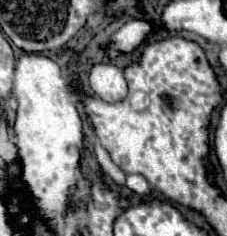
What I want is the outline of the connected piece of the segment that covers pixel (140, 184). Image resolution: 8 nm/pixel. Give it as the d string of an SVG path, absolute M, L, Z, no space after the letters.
M129 174L125 186L127 186L129 190L133 190L135 194L139 194L139 196L147 196L147 194L149 194L149 184L147 184L147 180L145 180L143 176L139 176L139 174Z

